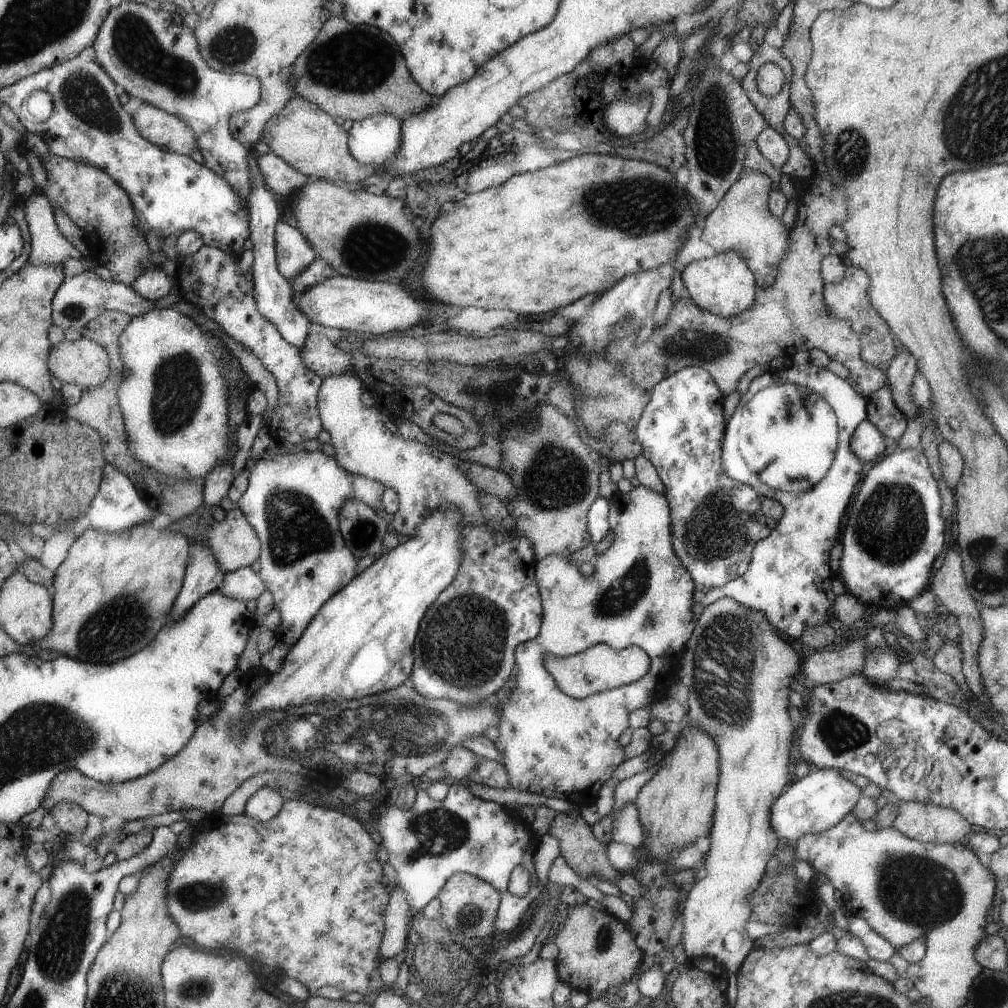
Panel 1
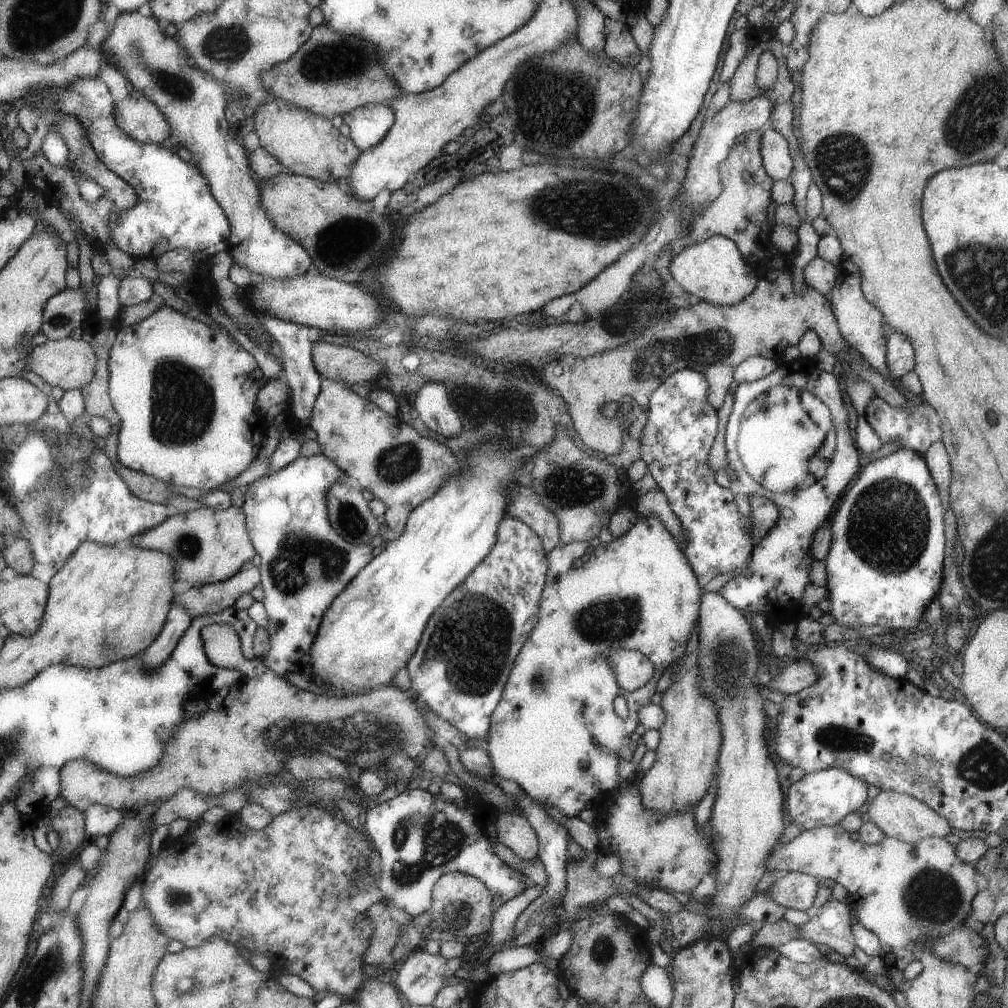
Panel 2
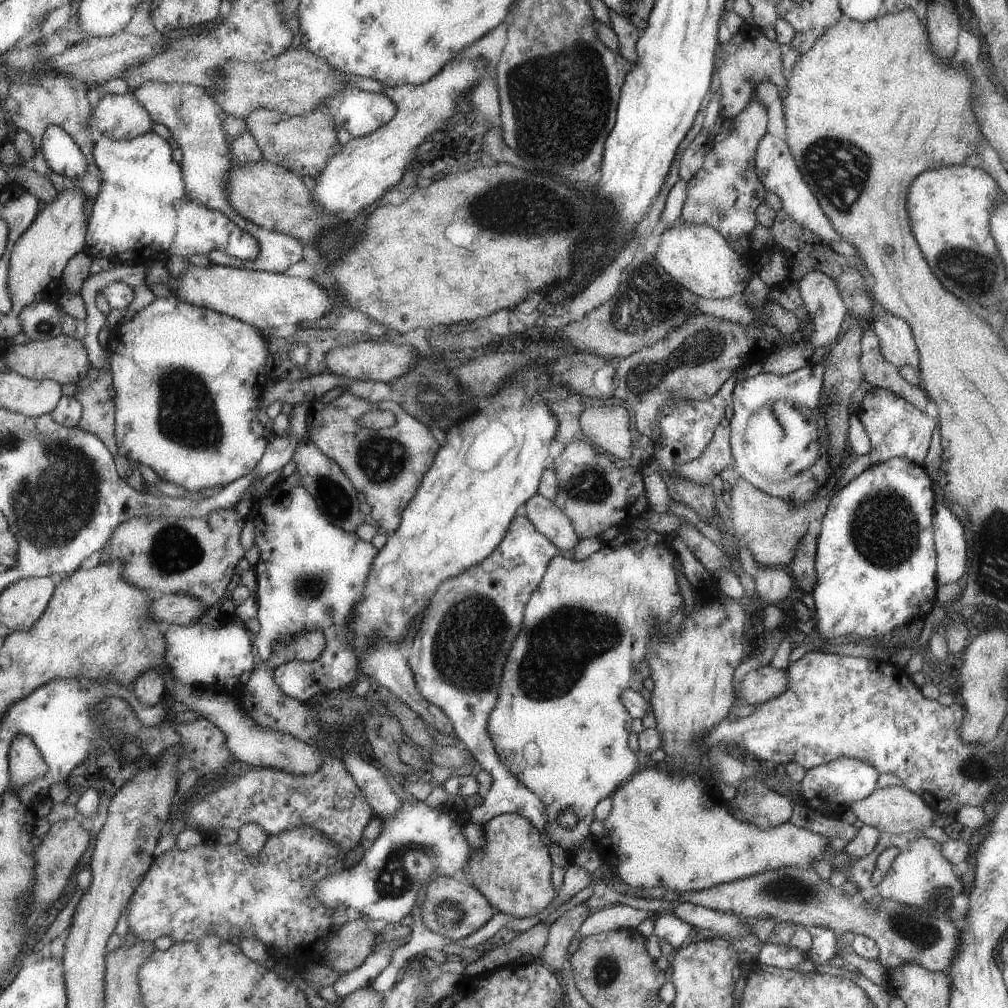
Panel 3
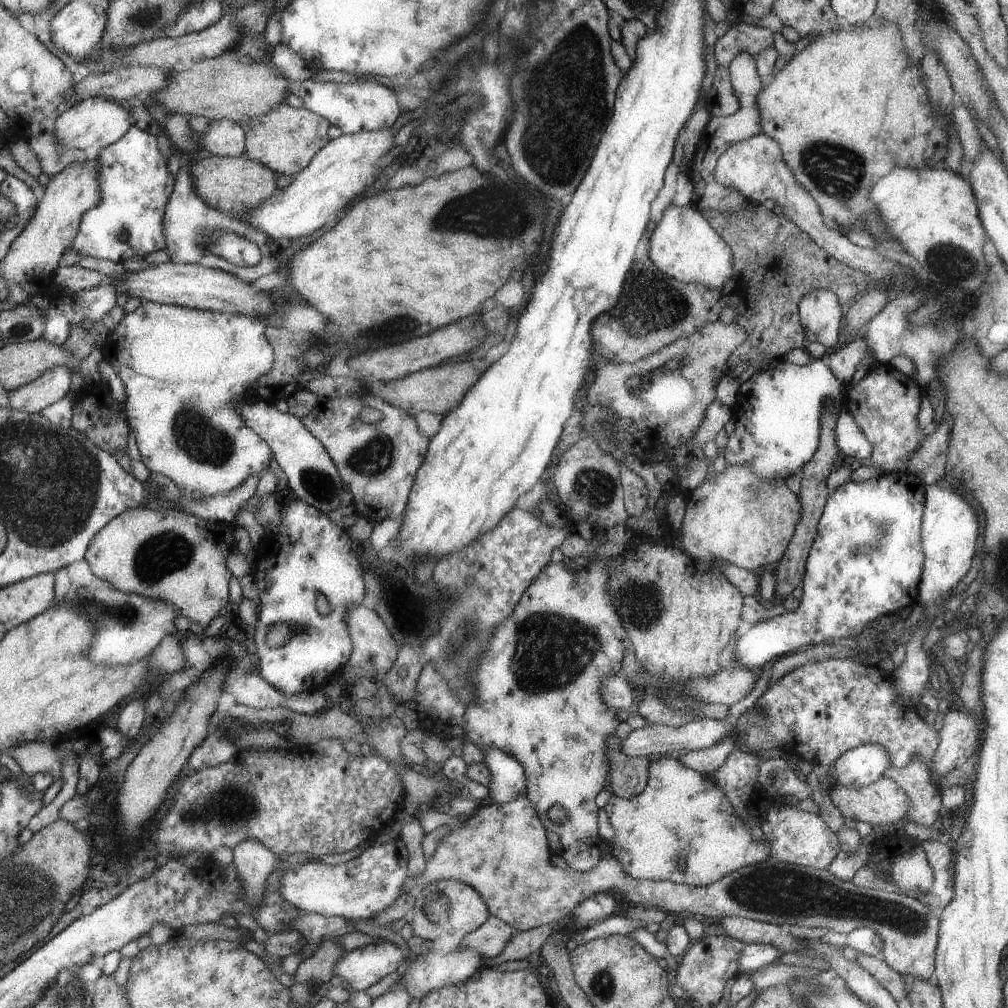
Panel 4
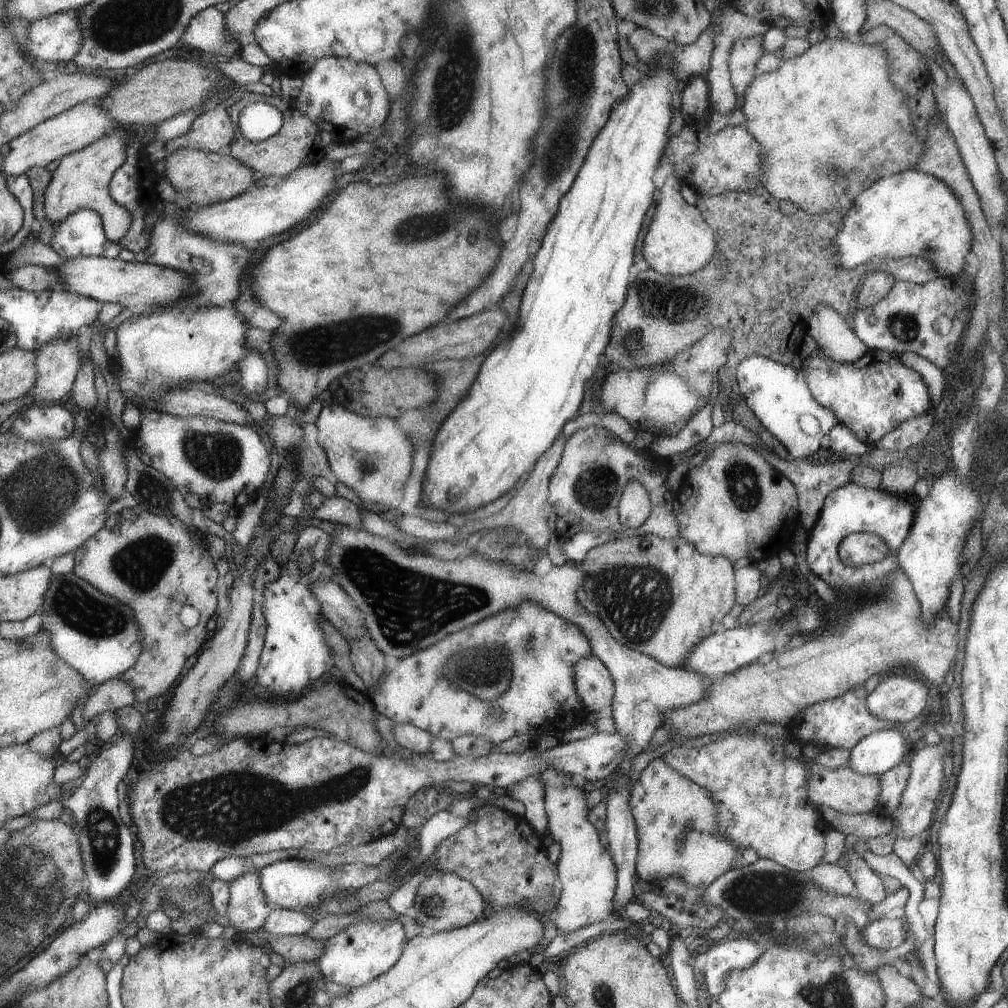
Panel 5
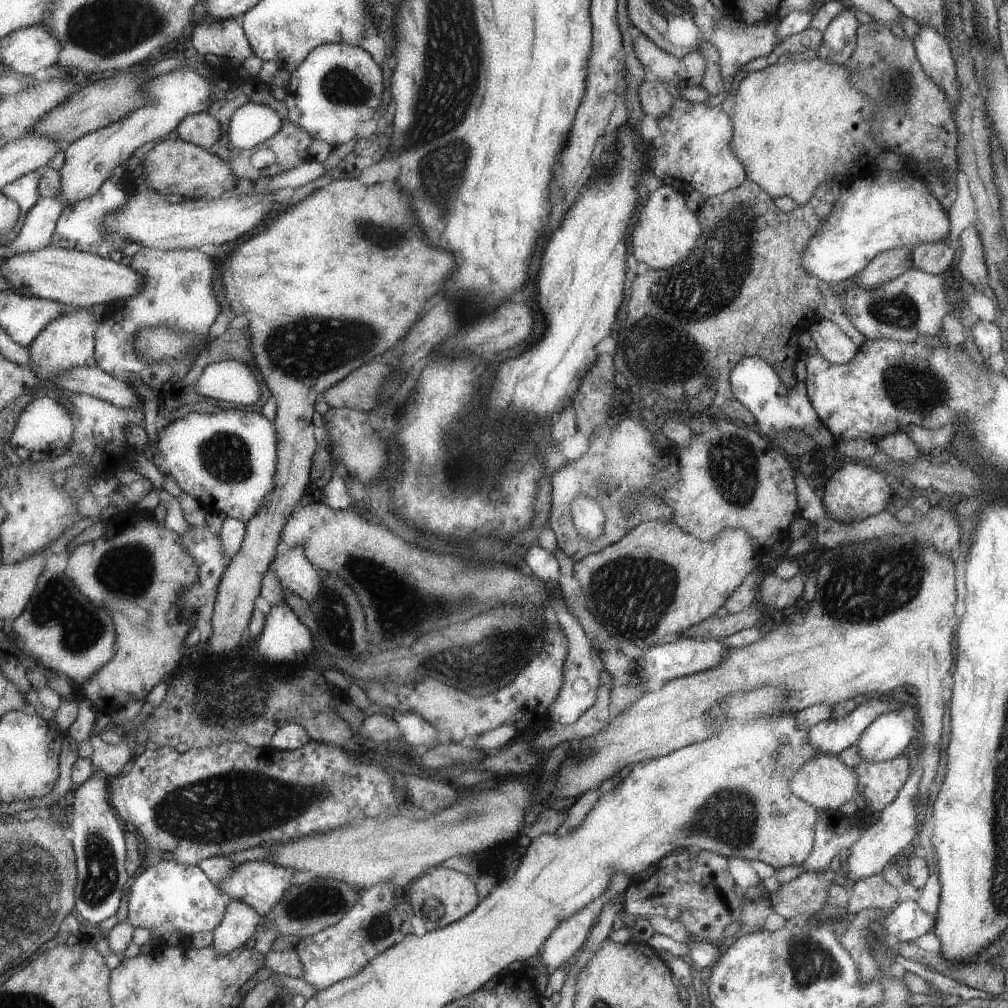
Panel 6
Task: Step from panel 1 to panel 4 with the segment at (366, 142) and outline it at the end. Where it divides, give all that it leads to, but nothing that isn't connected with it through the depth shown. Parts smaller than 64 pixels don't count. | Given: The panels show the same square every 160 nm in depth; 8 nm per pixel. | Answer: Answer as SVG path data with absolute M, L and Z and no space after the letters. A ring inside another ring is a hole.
M311 79L294 83L294 92L301 102L303 109L313 111L326 118L330 125L340 128L342 134L359 131L374 131L390 128L399 116L399 108L395 102L393 89L386 88L375 82L357 80L346 84L333 82L315 82Z

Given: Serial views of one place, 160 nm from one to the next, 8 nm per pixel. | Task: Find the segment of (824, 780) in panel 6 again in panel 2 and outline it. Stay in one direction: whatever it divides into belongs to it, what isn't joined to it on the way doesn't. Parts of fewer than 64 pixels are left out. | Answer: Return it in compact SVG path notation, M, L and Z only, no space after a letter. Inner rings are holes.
M892 790L880 791L871 799L866 810L868 819L874 822L885 837L900 839L906 843L921 841L925 837L944 837L951 832L948 820L912 796Z

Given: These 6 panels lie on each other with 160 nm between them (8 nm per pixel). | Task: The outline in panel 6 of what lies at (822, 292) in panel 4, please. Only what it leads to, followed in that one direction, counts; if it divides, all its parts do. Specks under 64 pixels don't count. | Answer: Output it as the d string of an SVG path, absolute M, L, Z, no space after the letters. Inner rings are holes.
M819 319L808 326L819 356L831 364L843 366L853 358L858 346L833 322Z

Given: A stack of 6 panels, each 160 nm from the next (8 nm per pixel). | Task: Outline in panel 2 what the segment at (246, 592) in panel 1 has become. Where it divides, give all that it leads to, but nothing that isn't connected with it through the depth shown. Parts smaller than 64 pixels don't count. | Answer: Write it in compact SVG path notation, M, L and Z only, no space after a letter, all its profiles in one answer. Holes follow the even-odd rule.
M251 567L240 570L235 576L218 583L209 583L202 587L193 587L182 595L175 596L174 605L184 606L194 616L220 613L232 607L245 592L250 593L262 584L262 570Z

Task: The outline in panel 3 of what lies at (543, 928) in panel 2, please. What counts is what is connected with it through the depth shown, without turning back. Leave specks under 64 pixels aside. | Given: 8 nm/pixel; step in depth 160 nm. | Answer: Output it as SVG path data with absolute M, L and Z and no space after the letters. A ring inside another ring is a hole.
M513 517L511 524L508 526L507 532L504 534L504 538L500 544L492 550L491 554L488 554L488 556L477 565L473 565L471 569L464 570L463 573L458 574L456 577L446 579L445 582L443 582L441 586L437 588L432 600L430 601L430 604L424 609L423 616L419 618L420 623L418 624L418 628L411 639L411 648L409 648L411 651L407 658L410 671L414 676L416 689L420 695L427 702L430 702L437 708L440 708L447 715L447 718L452 722L454 736L460 741L461 745L463 745L471 753L471 756L476 762L476 766L478 768L482 768L484 771L487 771L492 776L491 786L488 788L488 790L484 790L480 793L482 796L481 804L470 809L467 808L465 810L469 822L474 822L475 824L483 826L483 824L486 823L490 818L493 818L493 815L515 813L519 816L522 816L523 818L526 818L534 827L536 827L536 829L540 832L545 844L547 844L547 847L551 842L549 842L549 840L545 840L545 836L543 836L544 829L546 828L546 808L541 802L541 799L537 798L537 795L533 794L533 791L525 788L525 786L523 786L523 784L517 780L516 775L514 775L512 771L509 771L508 767L506 767L504 763L500 761L500 757L496 753L495 744L492 742L492 739L488 734L488 717L496 706L502 669L506 664L506 659L508 658L512 642L516 638L517 633L520 631L525 603L530 597L530 594L535 590L535 587L539 584L539 581L543 576L547 565L550 564L552 558L555 557L558 552L558 548L552 542L549 542L549 539L545 538L545 535L542 535L540 531L537 531L534 524L528 521L528 518Z

